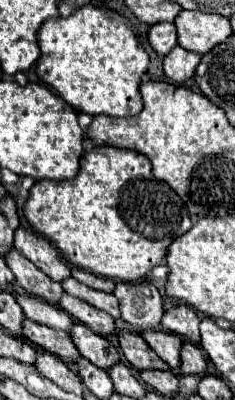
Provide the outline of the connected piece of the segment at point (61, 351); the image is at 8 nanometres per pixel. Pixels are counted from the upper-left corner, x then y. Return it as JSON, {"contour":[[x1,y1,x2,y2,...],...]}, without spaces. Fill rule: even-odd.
{"contour":[[24,319,24,337,38,349,52,353,66,363,76,363,80,359,80,351,64,331,50,331,48,327,40,327,30,323,30,319]]}

